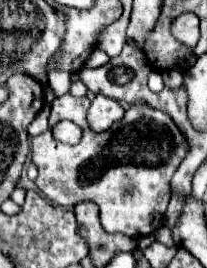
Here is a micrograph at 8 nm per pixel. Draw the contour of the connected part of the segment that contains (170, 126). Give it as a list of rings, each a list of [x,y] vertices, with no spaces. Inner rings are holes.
[[[62,95],[52,103],[52,113],[50,113],[50,131],[32,137],[30,149],[32,149],[32,161],[38,165],[38,177],[36,185],[38,189],[56,205],[62,207],[74,207],[76,203],[88,199],[94,201],[100,207],[100,221],[102,227],[108,233],[124,233],[132,239],[140,239],[146,235],[154,233],[154,221],[160,221],[162,215],[166,213],[166,207],[170,203],[170,179],[182,159],[188,155],[190,145],[180,129],[176,129],[176,123],[170,119],[166,111],[154,109],[148,103],[136,103],[132,105],[126,115],[116,121],[108,131],[96,133],[90,129],[86,119],[91,105],[88,97],[72,97],[72,95]],[[62,119],[70,119],[76,125],[82,127],[82,141],[78,145],[66,145],[54,139],[52,127],[60,123]],[[132,187],[132,195],[126,191]]]

